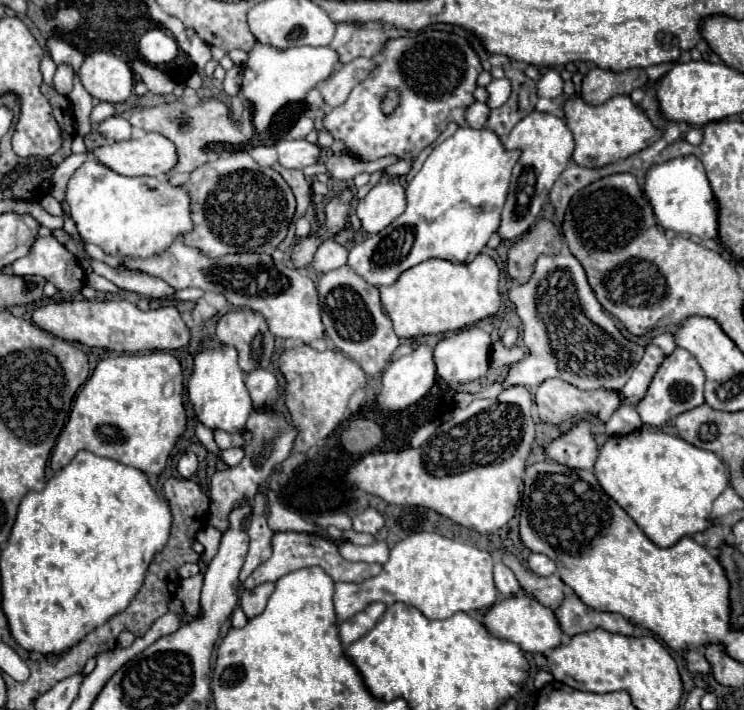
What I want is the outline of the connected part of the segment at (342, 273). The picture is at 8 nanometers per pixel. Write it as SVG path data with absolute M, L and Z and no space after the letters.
M343 266L323 274L317 284L317 292L325 334L331 338L331 342L351 360L355 360L367 374L371 374L373 378L381 376L391 360L391 354L399 346L399 338L393 332L389 316L385 316L381 308L379 290L367 284L347 266Z

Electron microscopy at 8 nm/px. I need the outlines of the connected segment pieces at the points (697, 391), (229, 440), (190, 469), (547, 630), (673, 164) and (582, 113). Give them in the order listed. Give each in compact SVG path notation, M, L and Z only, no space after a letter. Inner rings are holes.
M677 348L673 354L665 358L665 362L659 366L657 374L653 376L653 382L649 384L647 394L637 402L637 412L641 420L649 426L661 428L665 426L673 416L679 416L691 408L697 408L705 402L703 398L703 370L697 364L697 360L683 348Z
M215 430L215 442L221 450L227 450L227 448L241 448L241 434L227 434L223 430Z
M185 452L177 462L177 470L183 478L191 478L197 470L197 456L193 452Z
M517 594L509 596L497 604L493 604L481 618L481 624L487 628L491 636L497 636L501 640L509 640L517 644L521 650L531 654L545 654L561 644L561 628L555 620L555 614L551 608L539 604L533 596Z
M679 156L669 162L651 166L643 188L655 210L655 216L665 230L689 234L701 240L717 238L717 198L713 196L713 188L697 156Z
M613 96L607 102L599 106L589 106L581 98L579 100L567 100L563 104L567 128L573 132L575 138L575 150L573 160L579 166L587 168L603 168L611 162L623 160L631 154L637 154L657 142L661 138L661 132L653 128L649 118L635 108L629 96ZM655 134L655 136L653 136Z

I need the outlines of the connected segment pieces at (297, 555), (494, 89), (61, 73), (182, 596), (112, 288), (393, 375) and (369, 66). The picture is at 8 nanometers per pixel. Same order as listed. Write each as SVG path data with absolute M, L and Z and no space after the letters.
M277 532L273 536L273 556L263 562L245 582L245 588L255 588L257 584L263 582L277 582L281 576L293 572L293 570L301 570L301 568L309 568L309 566L319 566L323 568L333 582L363 582L371 576L377 576L381 572L381 564L365 564L365 562L347 562L345 558L339 556L335 542L325 540L317 534L293 534L293 532Z
M507 78L493 80L487 86L487 90L489 90L489 102L487 102L489 108L501 108L509 100L509 96L511 96L511 84L509 84Z
M59 64L55 78L53 78L53 88L59 94L67 96L73 90L73 76L75 76L75 70L73 70L71 64Z
M197 574L193 578L181 580L179 588L177 588L177 598L183 602L185 610L189 616L197 616L199 614L199 592L203 586L203 574Z
M89 274L85 284L91 286L91 288L95 288L95 290L101 290L101 292L119 292L119 288L113 282L109 282L107 278L103 278L99 274Z
M421 344L413 350L413 354L409 356L403 356L395 362L391 362L387 366L387 370L383 372L383 378L381 378L381 390L375 398L375 404L377 404L377 410L379 412L399 412L411 404L415 404L417 400L421 400L429 388L433 386L435 382L435 362L433 362L433 352L429 346Z
M355 58L349 64L339 66L333 76L329 76L327 80L323 80L317 88L323 96L323 100L333 108L333 106L341 106L347 98L349 92L367 78L367 74L373 70L375 60L369 58Z

